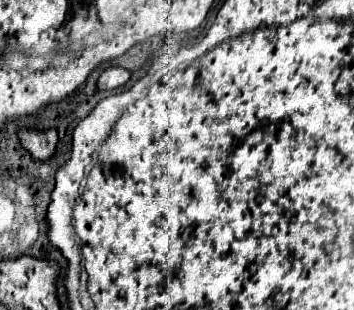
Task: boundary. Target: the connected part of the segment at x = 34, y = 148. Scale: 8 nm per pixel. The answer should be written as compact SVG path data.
M22 128L22 130L18 130L18 140L32 154L34 160L46 160L54 154L58 134L56 134L56 130L38 132L38 130Z

